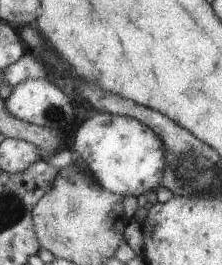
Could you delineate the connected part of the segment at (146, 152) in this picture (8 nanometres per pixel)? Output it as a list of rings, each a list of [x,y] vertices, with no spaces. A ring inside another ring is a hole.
[[[105,111],[94,112],[78,128],[74,144],[92,176],[108,192],[138,198],[161,185],[167,155],[164,141],[158,133],[136,119]]]

